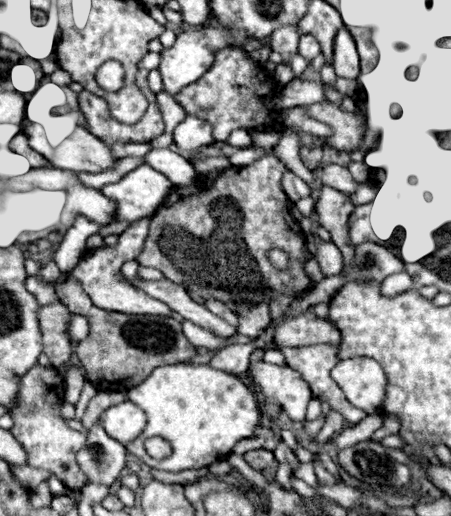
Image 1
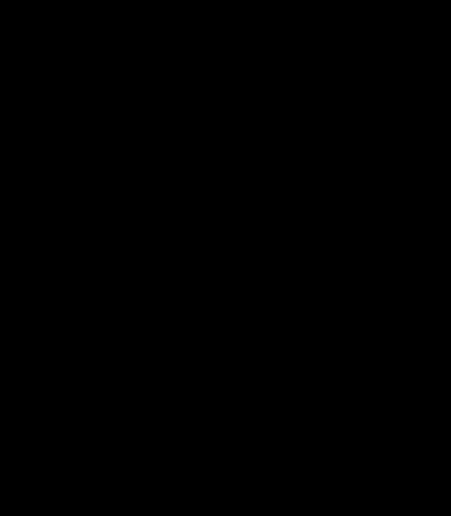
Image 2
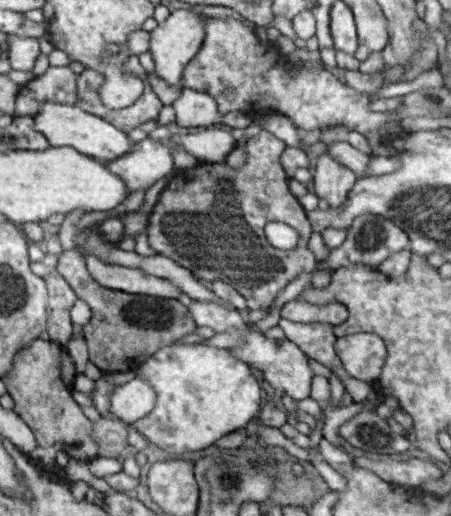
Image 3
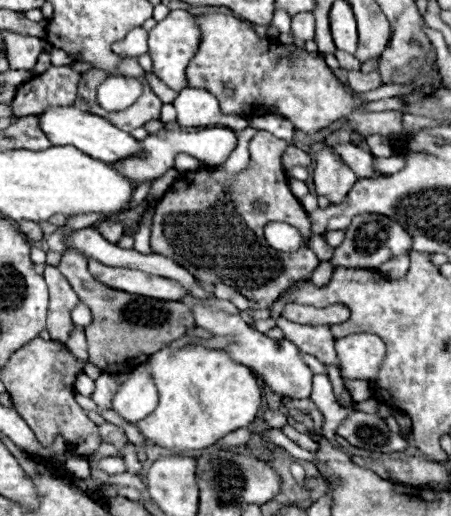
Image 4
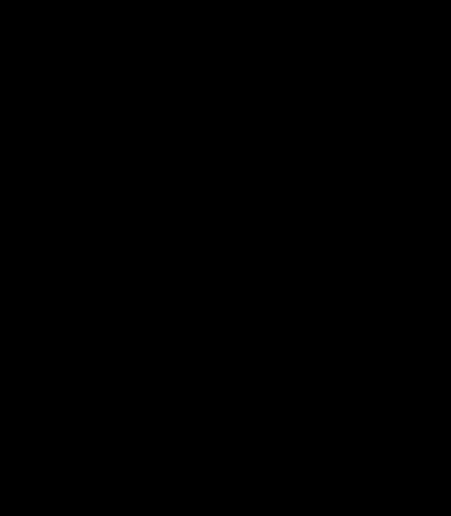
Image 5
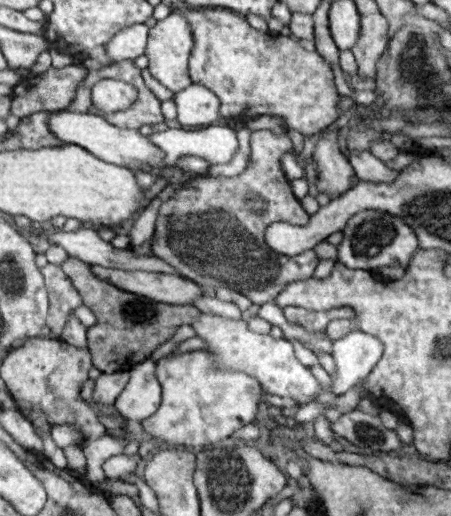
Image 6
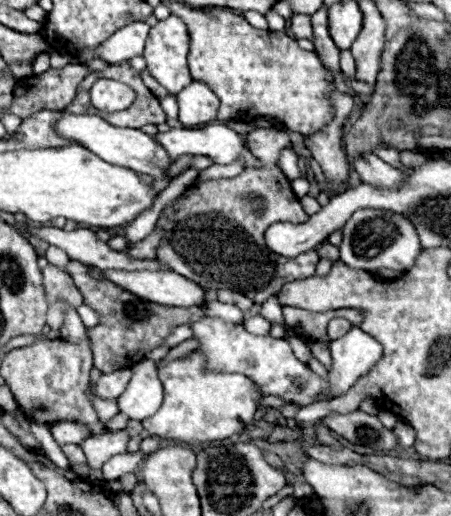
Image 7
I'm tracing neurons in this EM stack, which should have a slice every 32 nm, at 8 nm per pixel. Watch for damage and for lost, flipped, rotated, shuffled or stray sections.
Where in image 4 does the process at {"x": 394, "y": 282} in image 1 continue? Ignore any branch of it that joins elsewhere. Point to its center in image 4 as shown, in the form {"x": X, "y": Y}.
{"x": 394, "y": 269}

